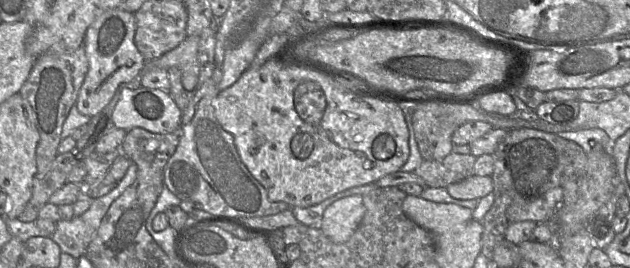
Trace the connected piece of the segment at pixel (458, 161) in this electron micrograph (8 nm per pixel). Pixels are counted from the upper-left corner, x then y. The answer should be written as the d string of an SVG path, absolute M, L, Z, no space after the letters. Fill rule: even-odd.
M451 152L442 160L423 160L414 172L425 181L426 186L446 188L452 183L474 175L476 158L472 154Z

